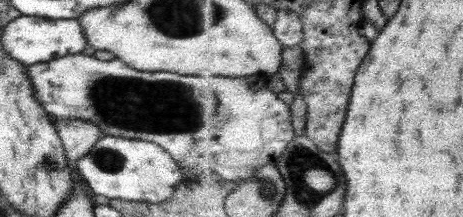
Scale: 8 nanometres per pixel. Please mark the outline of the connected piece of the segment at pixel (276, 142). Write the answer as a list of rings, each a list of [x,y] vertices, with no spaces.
[[[66,55],[58,59],[45,61],[35,65],[24,67],[26,77],[28,77],[33,91],[33,99],[44,112],[52,119],[64,120],[82,120],[93,123],[102,130],[104,136],[114,136],[130,138],[140,141],[149,141],[150,143],[159,145],[166,153],[176,162],[178,167],[182,169],[192,169],[198,172],[202,177],[216,177],[226,181],[234,181],[241,183],[243,180],[250,180],[256,176],[256,171],[268,164],[277,163],[280,156],[289,147],[289,143],[296,137],[294,127],[292,127],[292,115],[290,115],[290,107],[282,101],[281,97],[272,91],[265,76],[260,75],[258,79],[252,77],[186,77],[186,75],[172,75],[172,73],[156,73],[156,85],[154,85],[154,73],[140,73],[134,71],[130,67],[126,67],[122,61],[112,59],[112,61],[98,61],[94,57],[88,55]]]

